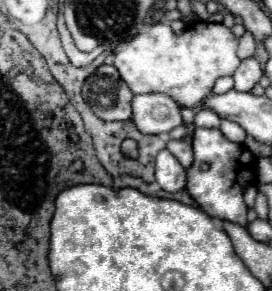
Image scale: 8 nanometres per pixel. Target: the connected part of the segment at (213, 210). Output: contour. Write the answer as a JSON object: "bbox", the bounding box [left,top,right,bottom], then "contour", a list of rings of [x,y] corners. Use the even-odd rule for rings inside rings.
{"bbox":[186,128,256,226],"contour":[[[194,128],[192,150],[194,162],[186,170],[186,192],[212,218],[248,226],[244,190],[256,182],[256,156],[244,144],[224,138],[224,134],[216,128]]]}

